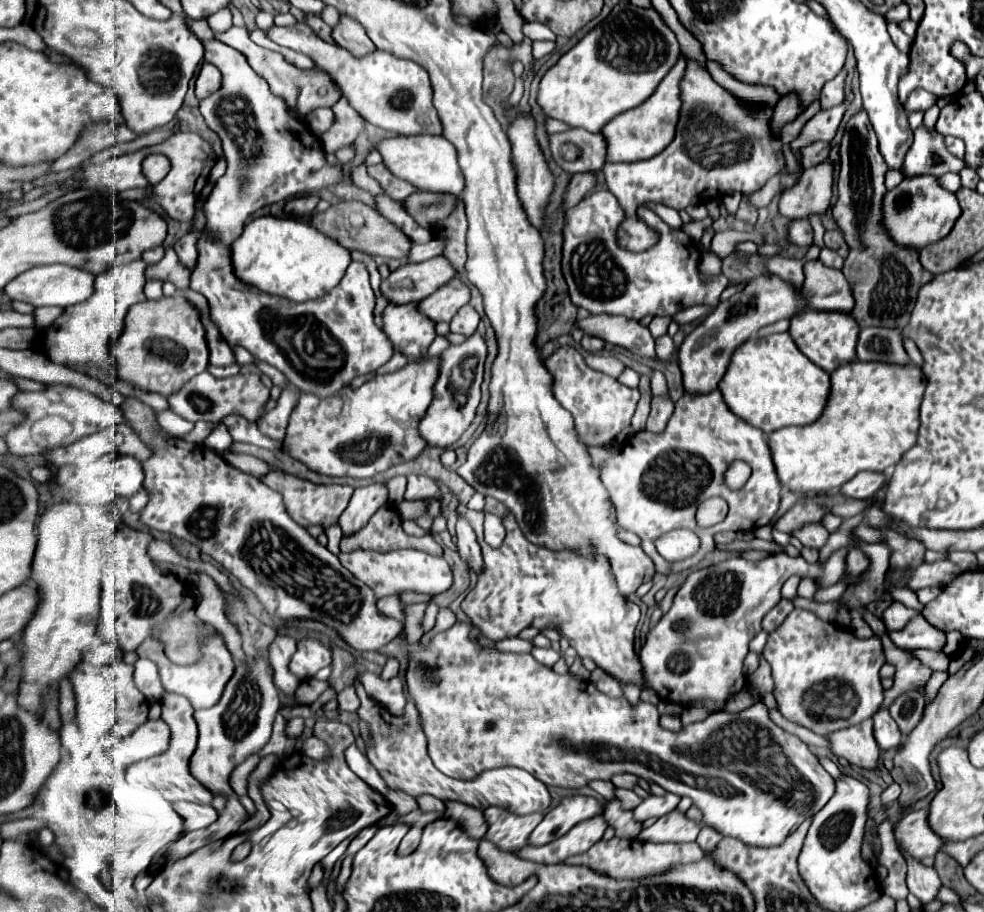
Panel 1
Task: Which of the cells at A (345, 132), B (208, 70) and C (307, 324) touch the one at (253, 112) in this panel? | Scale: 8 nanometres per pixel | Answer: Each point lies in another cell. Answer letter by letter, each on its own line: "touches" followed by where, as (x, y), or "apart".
A: touches (320, 143)
B: touches (220, 78)
C: touches (216, 238)

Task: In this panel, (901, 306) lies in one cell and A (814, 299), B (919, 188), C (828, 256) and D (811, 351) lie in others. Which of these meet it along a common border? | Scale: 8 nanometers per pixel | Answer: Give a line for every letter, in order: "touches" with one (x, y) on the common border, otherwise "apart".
A: touches (850, 289)
B: touches (885, 231)
C: touches (843, 262)
D: touches (856, 320)

